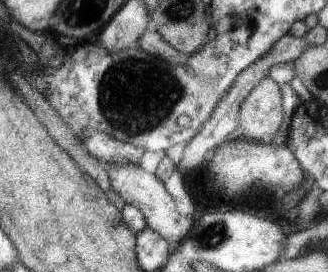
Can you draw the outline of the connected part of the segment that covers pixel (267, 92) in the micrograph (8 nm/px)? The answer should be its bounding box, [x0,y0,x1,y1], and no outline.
[241,77,284,142]

